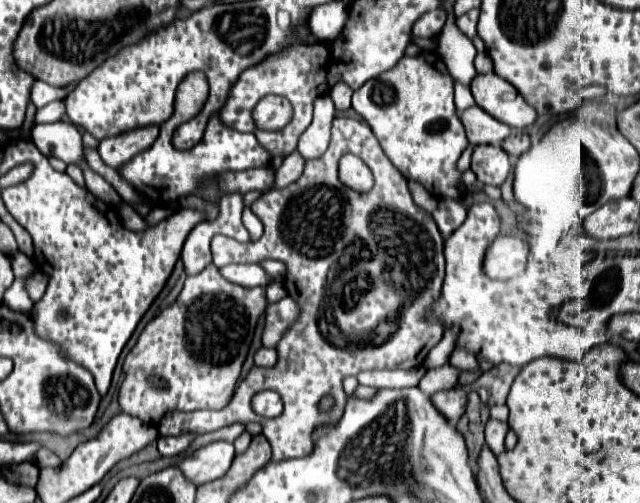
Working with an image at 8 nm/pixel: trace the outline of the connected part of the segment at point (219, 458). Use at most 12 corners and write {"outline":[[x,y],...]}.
{"outline":[[214,441],[188,455],[180,469],[202,485],[224,477],[234,445]]}

